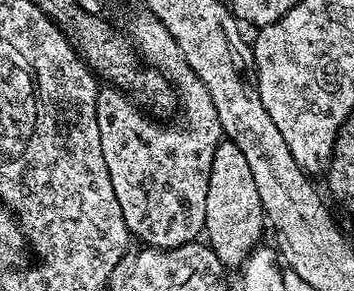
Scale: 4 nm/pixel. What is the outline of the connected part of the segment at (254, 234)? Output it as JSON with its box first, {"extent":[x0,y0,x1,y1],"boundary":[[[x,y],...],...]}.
{"extent":[204,151,266,269],"boundary":[[[235,151],[215,152],[205,206],[204,233],[208,245],[220,257],[222,264],[227,268],[236,269],[242,266],[247,257],[259,246],[263,240],[261,239],[263,229],[266,229],[263,202],[260,201],[256,179],[245,156]]]}

